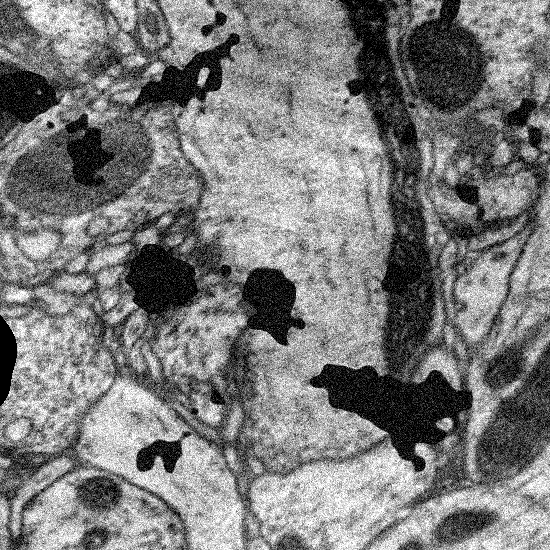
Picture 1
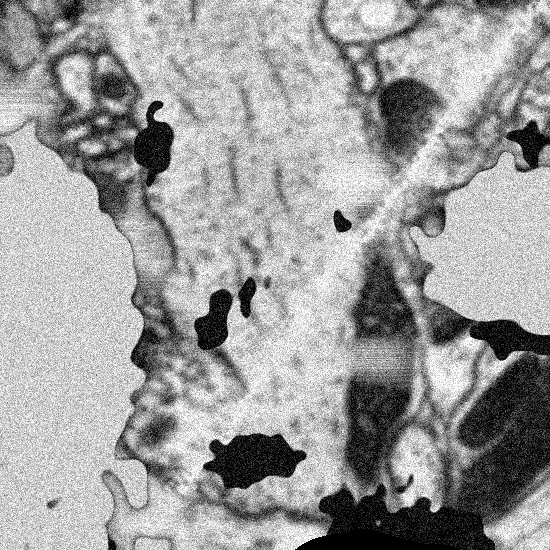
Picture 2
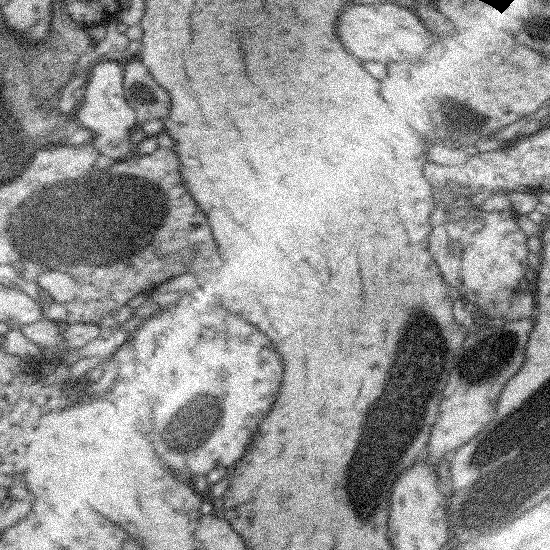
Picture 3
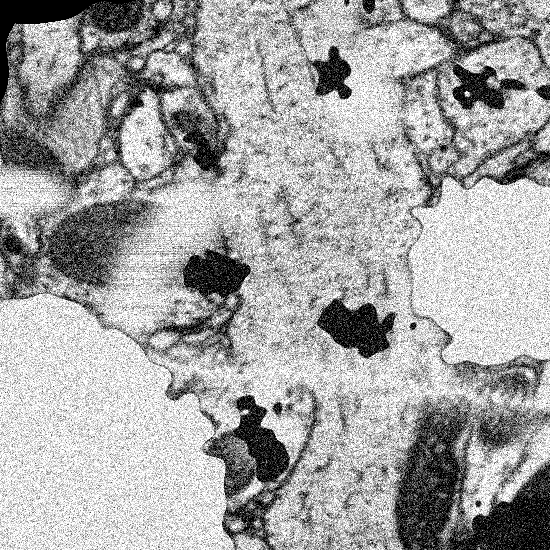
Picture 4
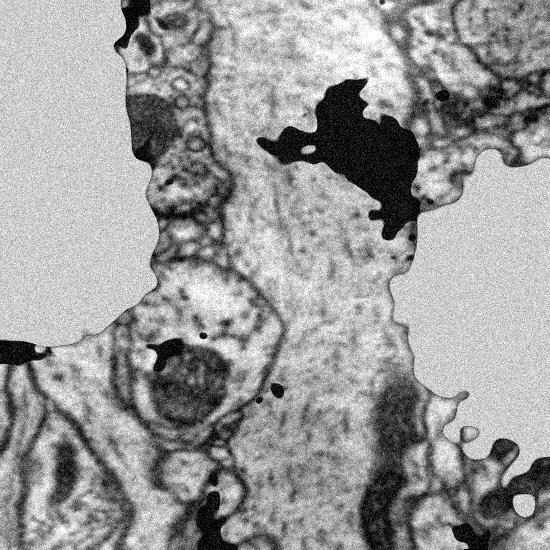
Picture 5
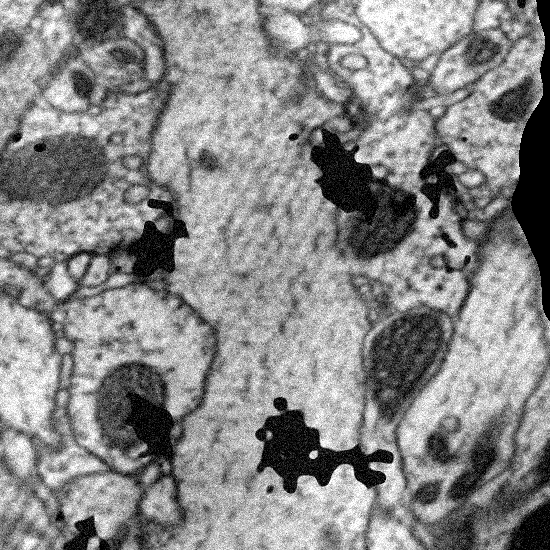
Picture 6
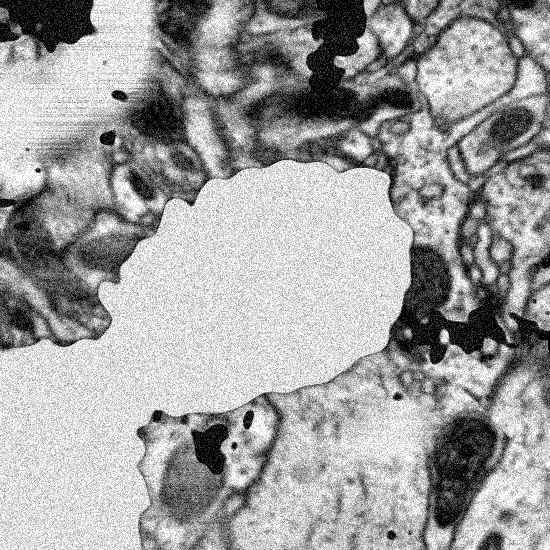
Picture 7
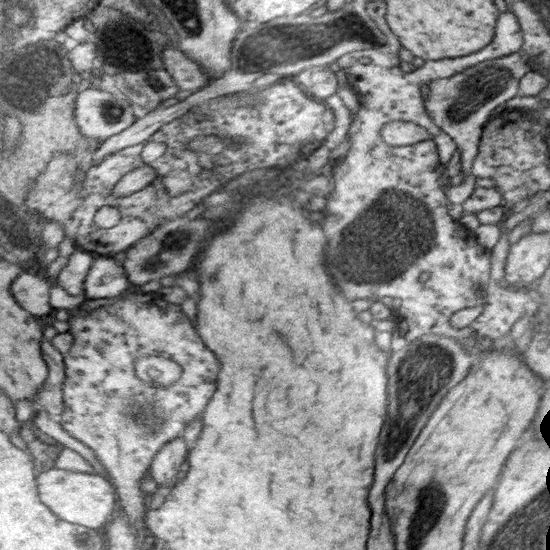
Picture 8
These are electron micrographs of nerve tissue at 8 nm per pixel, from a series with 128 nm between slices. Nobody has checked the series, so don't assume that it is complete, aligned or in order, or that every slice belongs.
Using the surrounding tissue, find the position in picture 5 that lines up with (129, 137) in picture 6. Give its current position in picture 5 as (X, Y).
(191, 100)

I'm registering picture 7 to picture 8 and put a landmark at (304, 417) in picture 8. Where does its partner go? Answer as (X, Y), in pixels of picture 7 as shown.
(362, 489)

